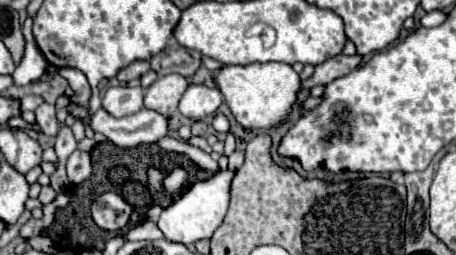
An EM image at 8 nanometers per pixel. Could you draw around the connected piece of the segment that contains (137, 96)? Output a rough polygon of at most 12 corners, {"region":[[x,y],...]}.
{"region":[[113,86],[103,108],[115,118],[143,108],[139,86]]}

